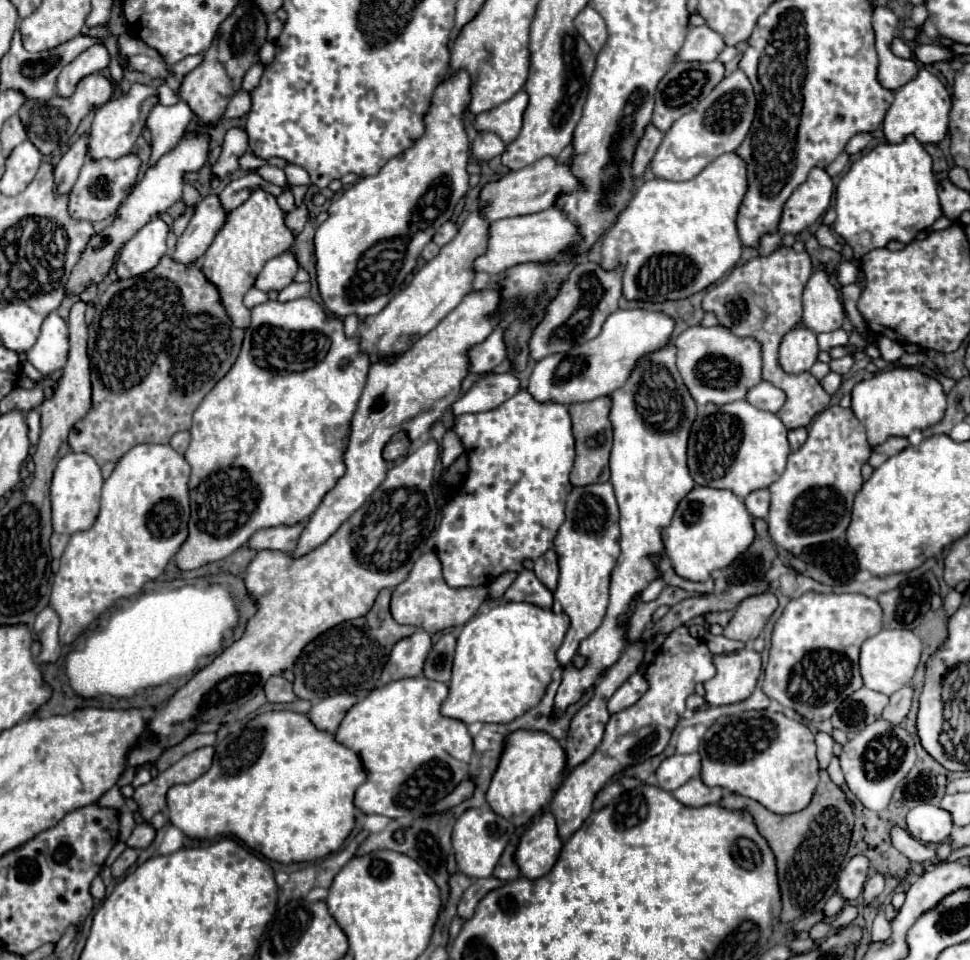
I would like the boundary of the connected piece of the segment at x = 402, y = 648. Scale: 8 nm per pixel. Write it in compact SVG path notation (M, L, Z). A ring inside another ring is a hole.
M423 629L415 631L411 637L401 639L381 673L381 683L405 679L405 677L419 677L423 673L423 663L431 649L431 635Z

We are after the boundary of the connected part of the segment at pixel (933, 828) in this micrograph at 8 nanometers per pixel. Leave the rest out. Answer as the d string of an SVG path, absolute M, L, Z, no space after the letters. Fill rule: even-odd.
M919 805L907 813L907 831L921 843L939 845L953 831L951 815L937 805Z

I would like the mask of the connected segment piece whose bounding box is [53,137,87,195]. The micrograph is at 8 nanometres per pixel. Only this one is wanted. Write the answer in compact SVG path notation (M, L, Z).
M79 137L69 151L59 159L53 175L55 175L55 195L69 195L73 183L77 181L79 169L83 167L87 157L87 139Z

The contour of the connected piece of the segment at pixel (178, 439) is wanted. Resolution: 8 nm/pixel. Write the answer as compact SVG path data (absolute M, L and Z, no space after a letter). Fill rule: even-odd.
M179 431L179 433L175 433L175 435L171 437L169 445L171 445L177 453L183 455L185 449L187 449L187 445L189 445L189 431Z

